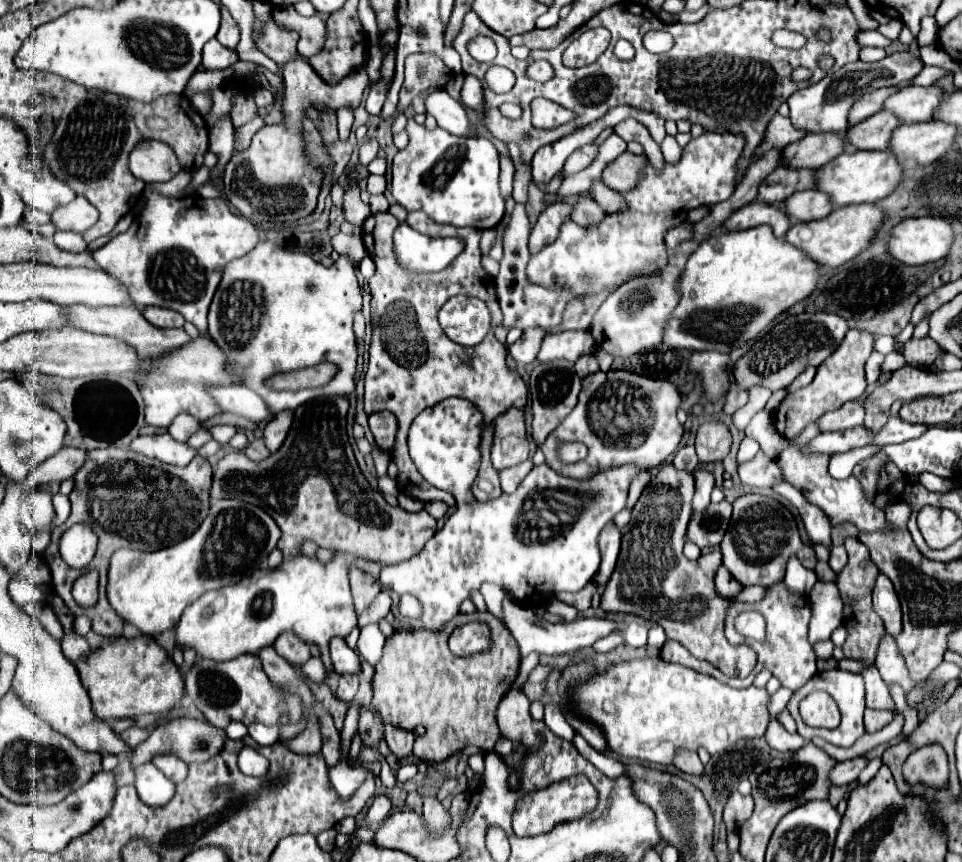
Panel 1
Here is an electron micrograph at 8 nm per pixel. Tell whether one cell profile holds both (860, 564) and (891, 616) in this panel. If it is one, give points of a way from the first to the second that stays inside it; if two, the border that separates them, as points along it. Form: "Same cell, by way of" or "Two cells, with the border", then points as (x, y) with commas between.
Two cells, with the border (880, 574), (872, 592), (872, 600), (874, 612), (882, 619), (884, 633)

